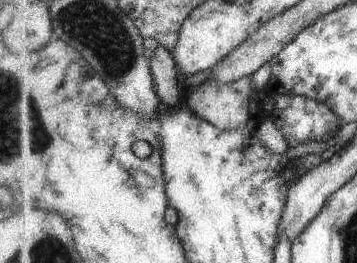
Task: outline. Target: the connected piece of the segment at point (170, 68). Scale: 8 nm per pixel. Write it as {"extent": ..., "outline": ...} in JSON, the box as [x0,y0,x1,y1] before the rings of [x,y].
{"extent":[150,45,181,109],"outline":[[[157,45],[153,57],[150,59],[150,65],[156,93],[161,104],[167,105],[169,109],[175,109],[181,103],[178,99],[181,95],[181,91],[179,91],[181,77],[177,73],[177,63],[173,59],[172,52],[165,45]]]}

